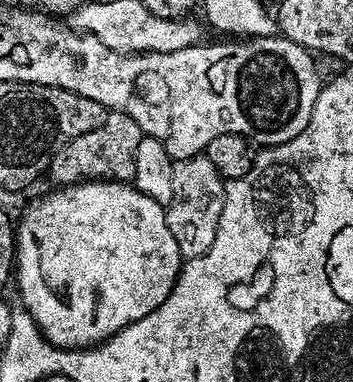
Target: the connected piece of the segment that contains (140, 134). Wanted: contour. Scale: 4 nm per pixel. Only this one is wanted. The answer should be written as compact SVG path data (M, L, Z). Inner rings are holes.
M109 110L98 129L82 133L82 137L69 139L68 144L52 159L50 176L53 184L71 185L93 179L110 179L113 181L131 181L134 177L134 153L138 141L146 138L144 130L125 111Z

